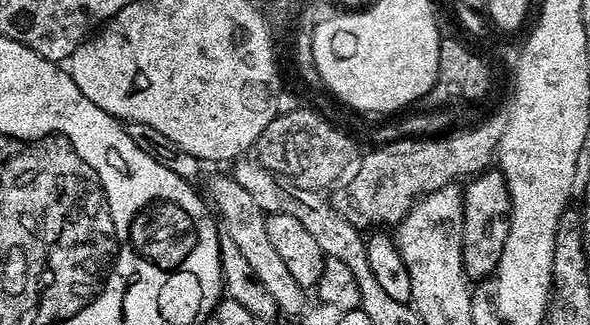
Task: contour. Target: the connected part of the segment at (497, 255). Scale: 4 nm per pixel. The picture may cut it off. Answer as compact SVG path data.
M489 167L473 176L463 188L464 223L462 225L461 259L465 275L473 282L491 278L502 259L506 237L510 235L512 204L506 179L499 168Z

